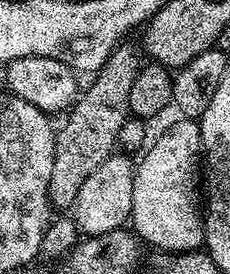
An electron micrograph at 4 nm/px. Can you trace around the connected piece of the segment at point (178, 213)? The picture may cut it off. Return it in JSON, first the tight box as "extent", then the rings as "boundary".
{"extent":[131,118,204,254],"boundary":[[[180,118],[152,145],[134,168],[131,229],[145,244],[171,254],[199,251],[204,245],[202,138],[195,119]]]}

